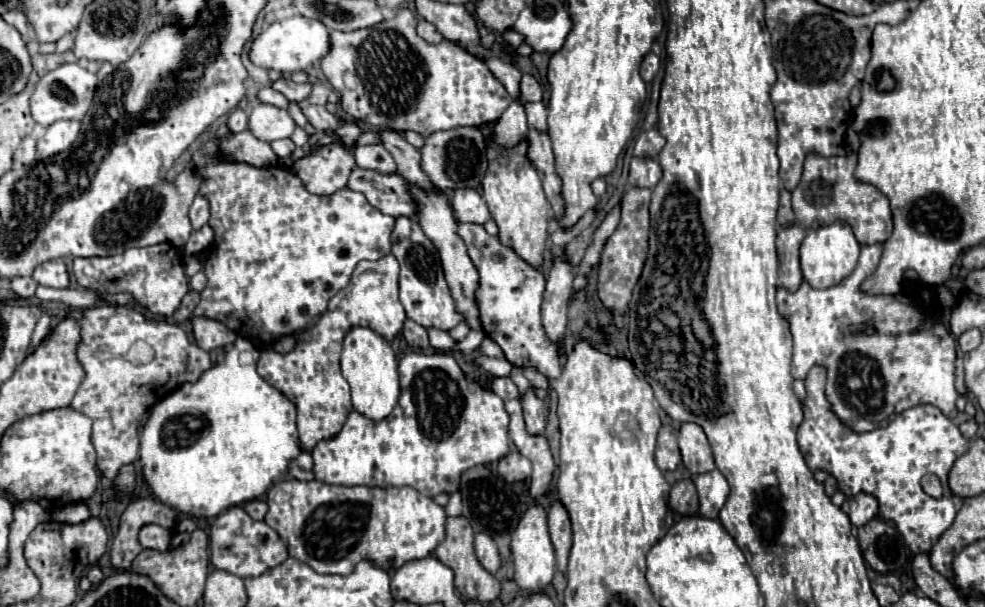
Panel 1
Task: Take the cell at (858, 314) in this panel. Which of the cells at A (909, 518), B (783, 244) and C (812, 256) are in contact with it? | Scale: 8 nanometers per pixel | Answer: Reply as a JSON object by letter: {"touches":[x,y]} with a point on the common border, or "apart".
{"A":{"touches":[876,426]},"B":{"touches":[791,291]},"C":{"touches":[837,283]}}

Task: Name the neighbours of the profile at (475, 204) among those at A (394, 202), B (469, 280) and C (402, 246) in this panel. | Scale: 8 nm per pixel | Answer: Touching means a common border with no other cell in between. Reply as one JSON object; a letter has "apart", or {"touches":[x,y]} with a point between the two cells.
{"A":"apart","B":{"touches":[452,208]},"C":"apart"}

